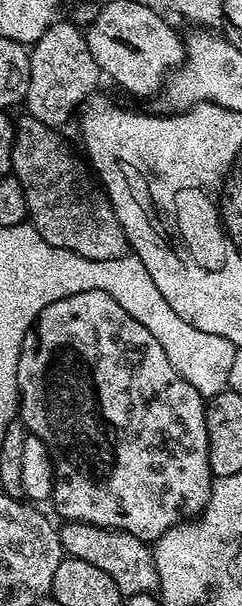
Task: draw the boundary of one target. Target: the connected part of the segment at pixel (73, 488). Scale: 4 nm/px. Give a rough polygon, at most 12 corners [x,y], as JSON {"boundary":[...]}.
{"boundary":[[114,296],[36,318],[51,505],[155,540],[214,481],[206,400]]}

